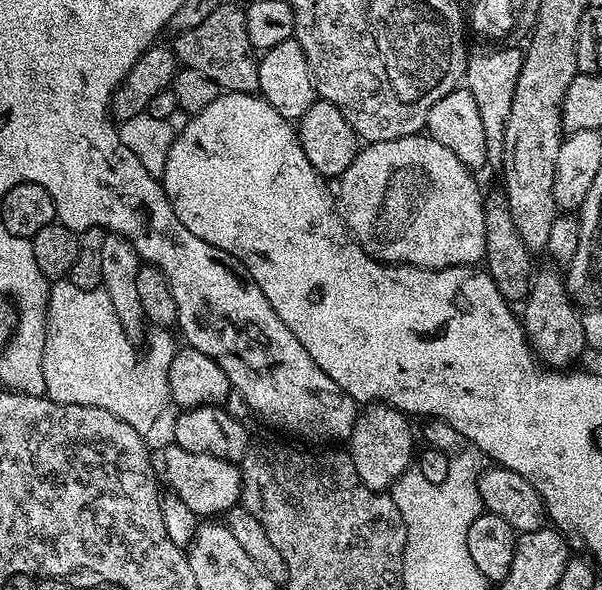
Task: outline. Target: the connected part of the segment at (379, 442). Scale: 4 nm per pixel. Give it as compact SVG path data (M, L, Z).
M383 404L365 405L357 413L350 439L350 453L354 468L366 488L377 492L387 491L413 465L412 426L408 422L411 422L409 415Z

